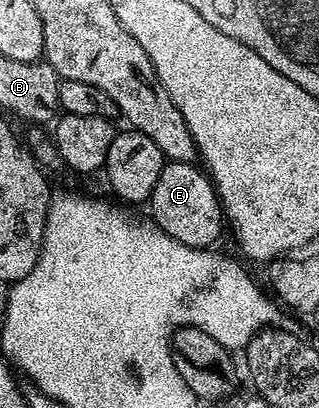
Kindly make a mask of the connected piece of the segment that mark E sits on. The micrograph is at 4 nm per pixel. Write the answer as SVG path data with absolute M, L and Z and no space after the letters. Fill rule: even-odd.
M175 160L163 163L160 178L156 178L156 190L152 190L148 201L149 208L149 215L154 223L164 229L169 236L176 238L176 242L184 242L184 246L213 249L217 245L214 243L222 236L222 228L224 232L222 203L218 200L218 191L214 189L214 183L210 181L209 175L197 163L185 164Z

